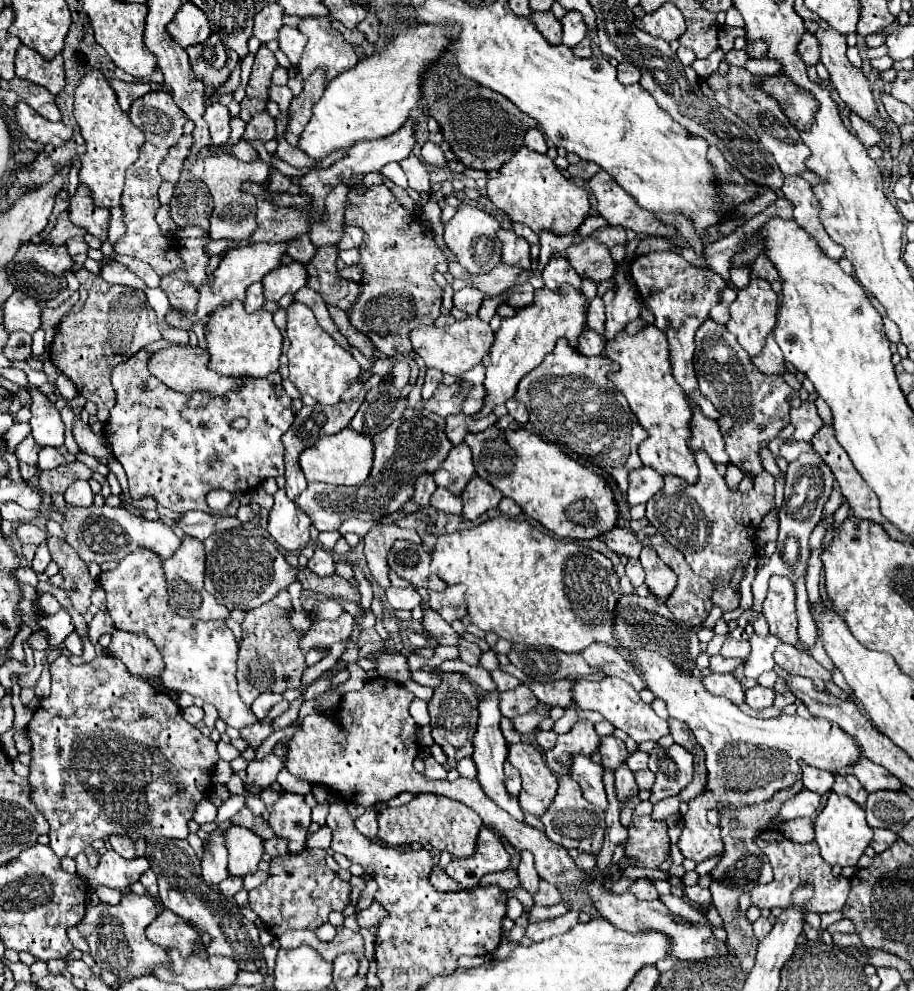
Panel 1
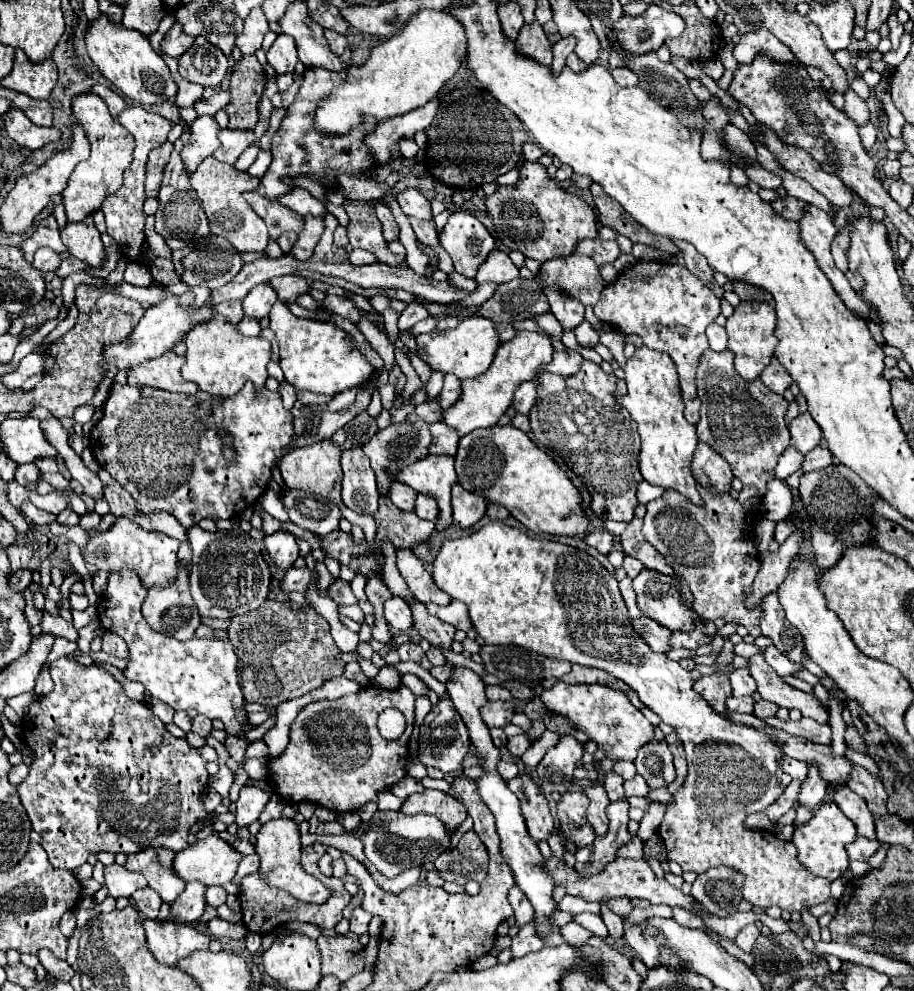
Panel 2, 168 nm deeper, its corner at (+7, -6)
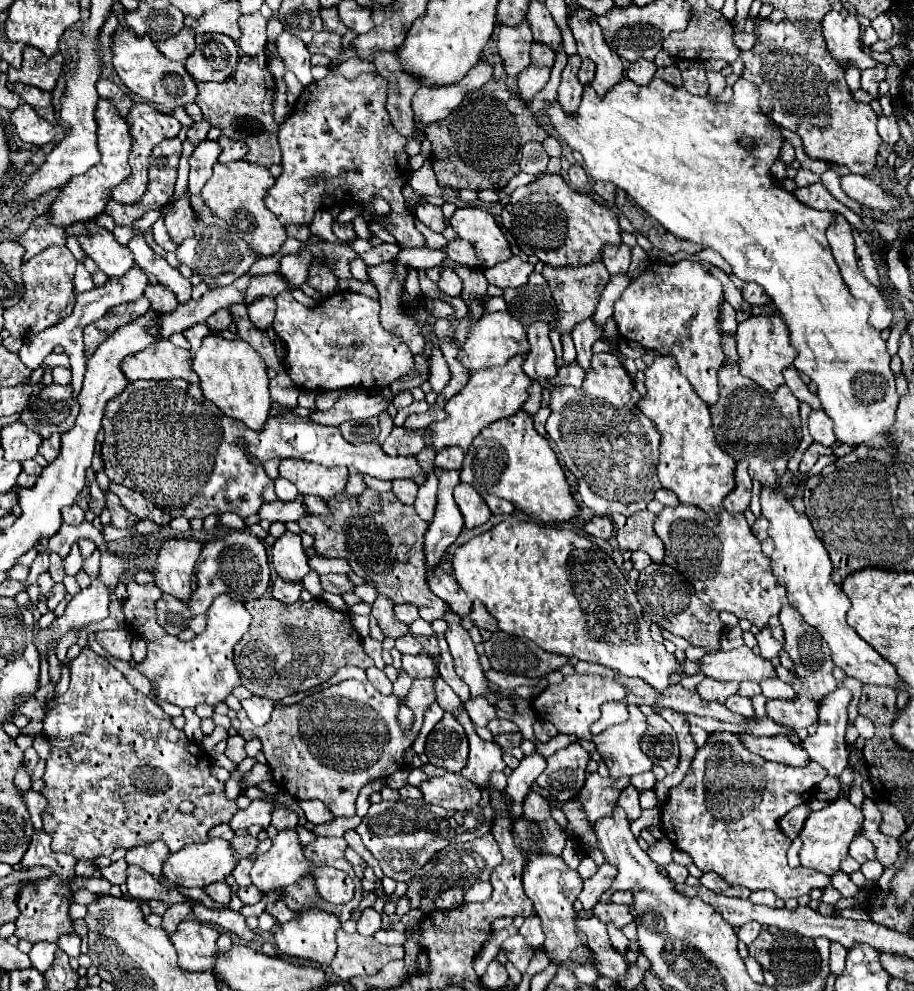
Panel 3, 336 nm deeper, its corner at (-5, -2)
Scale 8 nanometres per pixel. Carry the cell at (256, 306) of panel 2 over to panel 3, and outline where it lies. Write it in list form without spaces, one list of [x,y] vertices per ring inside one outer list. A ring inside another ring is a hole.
[[[264,296],[262,300],[254,300],[254,304],[248,304],[248,316],[258,330],[266,330],[272,324],[274,312],[276,312],[276,300],[270,296],[268,298]]]

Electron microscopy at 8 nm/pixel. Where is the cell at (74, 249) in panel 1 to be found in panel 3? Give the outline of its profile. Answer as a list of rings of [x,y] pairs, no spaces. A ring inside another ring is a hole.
[[[48,246],[34,258],[22,264],[22,280],[26,284],[26,294],[12,308],[4,310],[4,328],[10,336],[32,336],[48,326],[54,326],[64,316],[70,316],[74,308],[74,268],[76,260],[66,246]]]

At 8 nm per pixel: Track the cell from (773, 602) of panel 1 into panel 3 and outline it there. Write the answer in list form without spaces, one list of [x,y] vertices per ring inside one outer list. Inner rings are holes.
[[[794,606],[782,608],[782,612],[780,612],[780,626],[782,626],[784,638],[786,638],[784,640],[784,650],[794,660],[794,664],[796,664],[794,674],[800,678],[792,686],[796,690],[796,694],[798,694],[798,700],[768,699],[768,702],[766,702],[766,712],[776,722],[786,724],[786,726],[790,726],[794,730],[800,730],[800,728],[810,726],[818,718],[818,702],[824,698],[824,694],[832,692],[838,686],[834,676],[832,676],[834,662],[830,658],[830,650],[828,650],[826,642],[822,640],[822,636],[818,636],[818,632],[810,624],[806,624],[802,620],[800,612]]]

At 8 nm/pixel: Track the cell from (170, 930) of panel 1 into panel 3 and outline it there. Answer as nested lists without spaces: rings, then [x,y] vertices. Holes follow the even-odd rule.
[[[194,918],[182,920],[174,936],[170,936],[178,952],[178,966],[190,972],[210,970],[214,964],[214,954],[218,952],[216,950],[218,936],[220,932],[210,924],[202,924],[200,920]]]

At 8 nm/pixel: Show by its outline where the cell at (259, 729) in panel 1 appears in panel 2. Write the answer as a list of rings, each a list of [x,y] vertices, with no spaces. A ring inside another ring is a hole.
[[[228,736],[228,738],[224,740],[224,746],[226,746],[230,758],[234,758],[236,762],[242,762],[242,760],[244,760],[244,752],[246,752],[246,748],[248,748],[248,742],[246,742],[244,738]]]

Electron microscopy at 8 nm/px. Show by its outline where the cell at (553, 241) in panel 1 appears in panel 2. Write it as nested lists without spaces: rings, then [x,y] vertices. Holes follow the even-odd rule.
[[[594,238],[594,240],[582,240],[582,244],[578,244],[576,248],[578,254],[590,256],[598,266],[602,264],[614,264],[614,260],[620,256],[620,248],[618,242],[606,242],[602,238]]]

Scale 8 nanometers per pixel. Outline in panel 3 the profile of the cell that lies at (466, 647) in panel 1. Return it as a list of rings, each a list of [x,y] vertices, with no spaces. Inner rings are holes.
[[[382,492],[382,512],[374,514],[362,506],[358,506],[358,496],[344,496],[344,494],[338,494],[334,498],[328,500],[330,504],[330,510],[332,510],[332,516],[330,518],[322,518],[322,516],[304,516],[298,520],[300,528],[304,532],[308,532],[310,536],[314,536],[314,548],[326,556],[326,558],[348,558],[350,564],[352,564],[352,570],[364,578],[364,582],[372,584],[380,594],[386,594],[390,596],[396,604],[414,604],[418,606],[420,610],[420,616],[426,620],[426,622],[434,622],[436,618],[446,618],[446,614],[450,614],[450,608],[438,598],[434,596],[428,586],[426,586],[426,580],[424,580],[424,574],[426,574],[426,566],[424,566],[424,534],[428,530],[428,522],[424,522],[420,516],[416,516],[414,508],[412,506],[406,506],[402,504],[394,492]]]

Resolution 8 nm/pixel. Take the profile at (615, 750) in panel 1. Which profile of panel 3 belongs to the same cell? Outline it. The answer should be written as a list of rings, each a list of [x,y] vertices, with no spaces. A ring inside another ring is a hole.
[[[630,784],[620,792],[620,798],[618,798],[618,804],[624,808],[630,822],[634,822],[640,816],[640,810],[642,810],[640,804],[638,804],[638,796],[640,796],[640,792]]]

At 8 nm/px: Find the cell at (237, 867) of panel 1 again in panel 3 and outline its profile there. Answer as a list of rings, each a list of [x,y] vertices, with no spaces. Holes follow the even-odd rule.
[[[210,838],[200,844],[188,844],[176,854],[170,854],[168,860],[164,862],[162,872],[168,880],[178,882],[184,888],[192,888],[192,886],[206,888],[208,884],[222,882],[228,874],[232,874],[236,864],[238,864],[238,852],[234,850],[234,846],[222,838]]]

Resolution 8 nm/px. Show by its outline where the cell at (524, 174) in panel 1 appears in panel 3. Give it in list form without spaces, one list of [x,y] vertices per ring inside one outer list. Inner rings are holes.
[[[542,174],[532,184],[514,190],[510,202],[504,206],[502,212],[502,226],[514,236],[518,248],[526,256],[534,254],[540,258],[540,262],[548,266],[584,266],[594,260],[600,260],[600,250],[604,244],[620,244],[618,216],[610,208],[598,204],[594,198],[572,190],[558,174]]]

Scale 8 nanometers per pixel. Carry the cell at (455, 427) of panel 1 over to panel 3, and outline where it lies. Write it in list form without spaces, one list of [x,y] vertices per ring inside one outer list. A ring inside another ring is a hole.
[[[444,448],[442,452],[436,454],[436,466],[444,468],[444,470],[460,470],[464,460],[464,452],[460,452],[460,448]]]

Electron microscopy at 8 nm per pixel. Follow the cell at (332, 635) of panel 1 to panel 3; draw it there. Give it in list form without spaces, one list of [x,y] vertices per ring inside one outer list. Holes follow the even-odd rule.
[[[276,578],[274,582],[274,598],[278,598],[280,602],[284,604],[294,604],[296,600],[300,600],[300,592],[304,590],[304,584],[302,580],[296,580],[296,582],[288,582],[288,580],[280,580]]]

